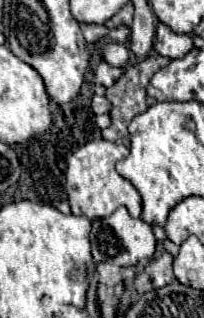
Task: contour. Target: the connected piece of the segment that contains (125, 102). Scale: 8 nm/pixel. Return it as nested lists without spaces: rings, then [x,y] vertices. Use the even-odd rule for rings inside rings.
[[[160,55],[148,57],[138,61],[136,65],[128,67],[128,71],[112,85],[106,89],[106,97],[112,103],[112,123],[102,131],[102,137],[114,143],[130,145],[130,135],[128,135],[128,123],[132,121],[134,115],[144,113],[148,109],[146,105],[146,85],[150,83],[152,75],[166,67],[170,59],[164,59]]]

